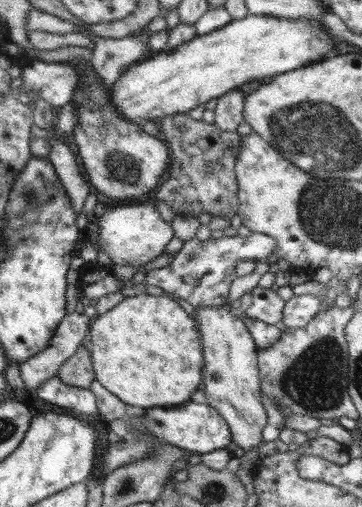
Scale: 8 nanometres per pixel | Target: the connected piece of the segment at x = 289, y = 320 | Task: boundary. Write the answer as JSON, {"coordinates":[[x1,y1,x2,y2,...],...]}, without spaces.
{"coordinates":[[312,295,294,296,283,307,281,325,288,329,303,328,321,310,321,301]]}

